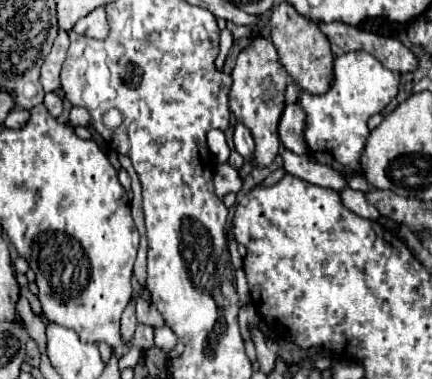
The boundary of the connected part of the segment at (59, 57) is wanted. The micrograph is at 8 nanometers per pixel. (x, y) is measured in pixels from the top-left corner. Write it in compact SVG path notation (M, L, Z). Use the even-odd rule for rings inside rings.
M59 29L59 35L53 43L53 49L43 59L43 65L41 65L41 83L43 83L45 91L57 91L61 87L59 73L61 73L61 65L65 61L67 49L69 49L69 35L67 35L67 31Z

